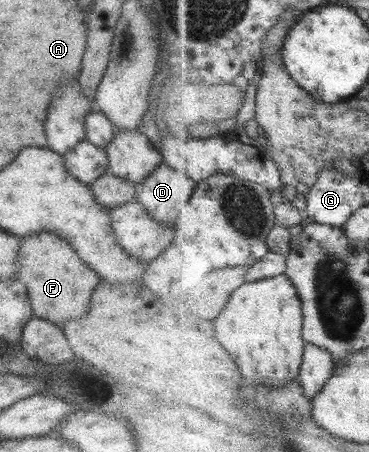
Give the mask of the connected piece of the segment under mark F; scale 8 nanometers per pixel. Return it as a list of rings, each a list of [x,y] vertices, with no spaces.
[[[41,230],[20,237],[20,240],[16,258],[19,264],[17,274],[25,286],[35,317],[61,326],[65,320],[85,316],[89,308],[89,296],[99,284],[99,276],[79,260],[71,245],[57,233]]]

